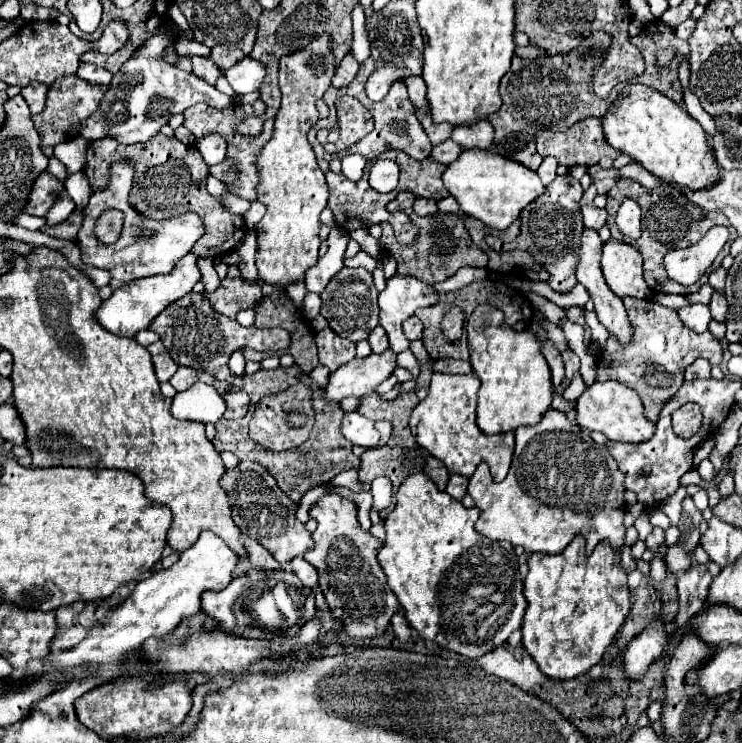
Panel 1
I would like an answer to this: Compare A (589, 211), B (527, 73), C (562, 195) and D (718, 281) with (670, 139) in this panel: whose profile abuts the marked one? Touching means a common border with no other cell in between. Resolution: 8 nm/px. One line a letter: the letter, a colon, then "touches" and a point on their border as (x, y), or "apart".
A: apart
B: touches (606, 112)
C: apart
D: apart

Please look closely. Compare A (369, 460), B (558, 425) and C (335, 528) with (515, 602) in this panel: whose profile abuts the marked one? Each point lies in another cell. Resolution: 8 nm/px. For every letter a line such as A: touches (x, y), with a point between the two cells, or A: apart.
A: touches (425, 477)
B: touches (486, 535)
C: touches (387, 580)

